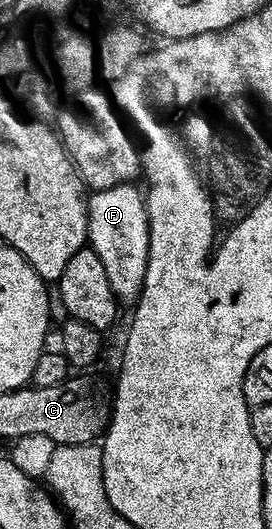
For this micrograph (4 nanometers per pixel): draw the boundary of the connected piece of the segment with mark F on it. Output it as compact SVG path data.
M128 184L117 188L94 191L87 200L87 241L89 249L101 256L109 288L113 288L115 301L124 307L134 307L143 294L143 281L149 256L149 224L147 203L142 189Z

